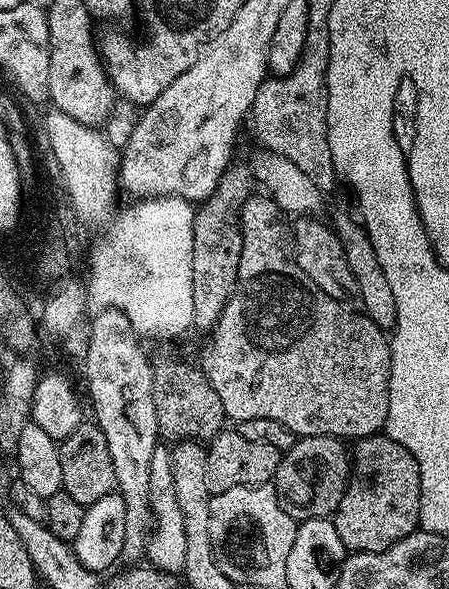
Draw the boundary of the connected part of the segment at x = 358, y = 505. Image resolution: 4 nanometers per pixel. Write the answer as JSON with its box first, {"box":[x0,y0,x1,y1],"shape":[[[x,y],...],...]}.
{"box":[333,433,421,552],"shape":[[[376,433],[368,435],[356,442],[353,447],[353,478],[346,488],[346,494],[341,497],[340,505],[333,514],[333,522],[341,541],[347,546],[348,552],[356,551],[383,551],[386,547],[392,547],[397,541],[401,541],[406,535],[413,534],[419,527],[419,498],[421,497],[421,477],[419,476],[419,466],[417,461],[402,447],[400,443],[395,443],[387,438],[386,434]]]}

